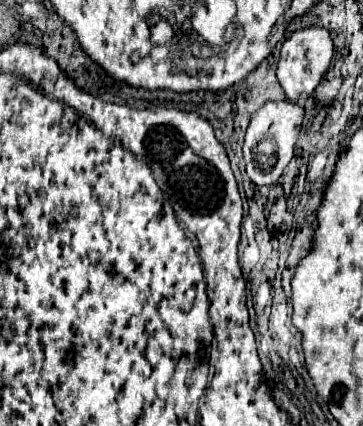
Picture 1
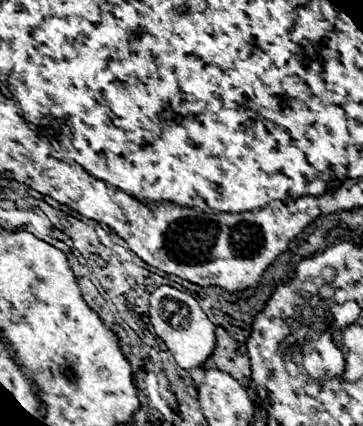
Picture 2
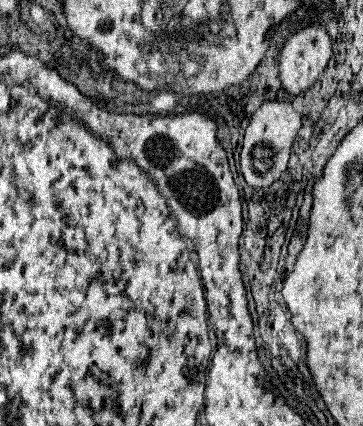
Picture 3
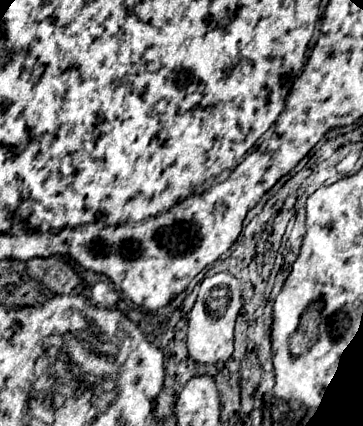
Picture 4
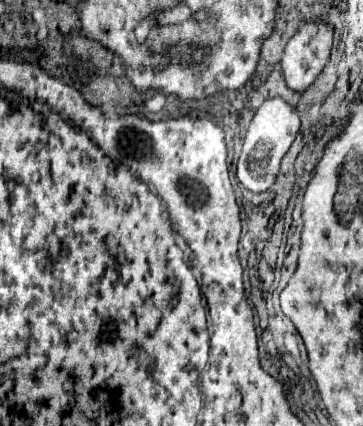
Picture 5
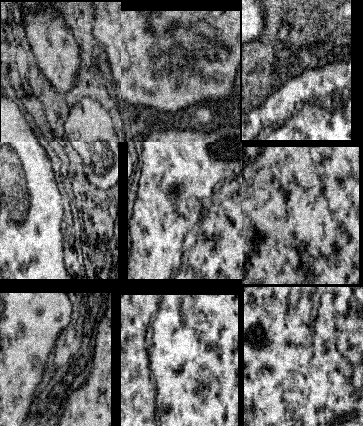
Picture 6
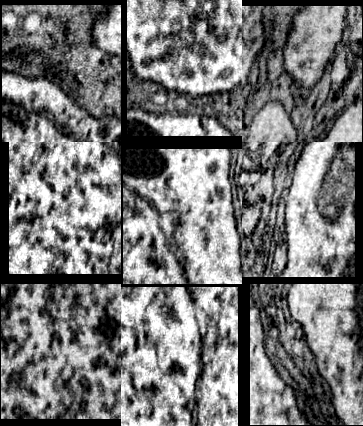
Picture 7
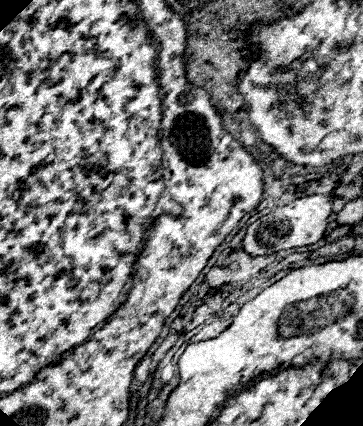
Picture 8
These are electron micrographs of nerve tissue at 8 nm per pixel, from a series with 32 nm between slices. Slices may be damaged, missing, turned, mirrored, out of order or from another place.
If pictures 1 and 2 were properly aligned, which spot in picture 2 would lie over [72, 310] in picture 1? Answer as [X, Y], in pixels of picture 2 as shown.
[174, 67]

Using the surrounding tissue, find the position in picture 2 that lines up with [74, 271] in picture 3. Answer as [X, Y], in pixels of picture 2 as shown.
[203, 93]

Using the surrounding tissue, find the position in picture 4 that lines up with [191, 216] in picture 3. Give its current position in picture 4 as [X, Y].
[190, 216]

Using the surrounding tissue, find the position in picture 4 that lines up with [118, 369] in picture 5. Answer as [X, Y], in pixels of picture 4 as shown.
[213, 48]

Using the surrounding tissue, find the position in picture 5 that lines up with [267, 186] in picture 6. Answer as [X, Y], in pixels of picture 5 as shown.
[90, 182]

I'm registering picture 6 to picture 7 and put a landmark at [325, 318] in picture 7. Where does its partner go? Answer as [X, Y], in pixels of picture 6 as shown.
[33, 328]

